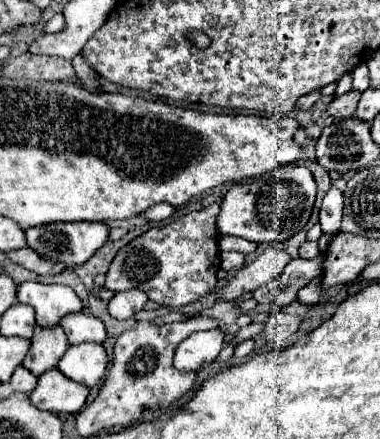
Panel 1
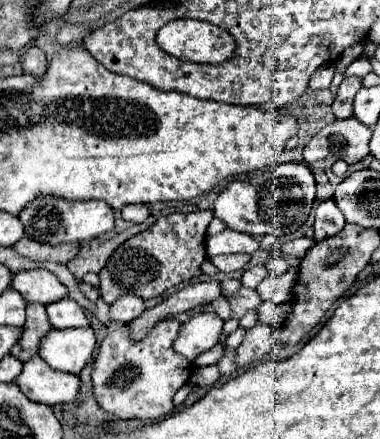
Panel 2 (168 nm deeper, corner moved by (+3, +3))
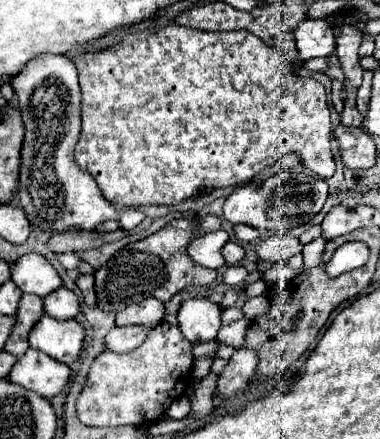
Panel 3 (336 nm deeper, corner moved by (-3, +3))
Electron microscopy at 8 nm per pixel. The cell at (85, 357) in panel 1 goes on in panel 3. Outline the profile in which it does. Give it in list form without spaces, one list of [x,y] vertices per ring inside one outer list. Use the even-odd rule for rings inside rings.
[[[43,316],[35,330],[31,330],[29,346],[71,366],[83,352],[85,344],[85,328],[75,320],[55,320],[51,316]]]

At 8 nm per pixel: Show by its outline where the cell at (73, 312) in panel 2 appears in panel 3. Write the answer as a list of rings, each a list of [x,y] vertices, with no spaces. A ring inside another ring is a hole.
[[[67,288],[51,292],[51,296],[47,296],[43,302],[45,314],[53,316],[55,320],[73,320],[79,314],[79,298]]]

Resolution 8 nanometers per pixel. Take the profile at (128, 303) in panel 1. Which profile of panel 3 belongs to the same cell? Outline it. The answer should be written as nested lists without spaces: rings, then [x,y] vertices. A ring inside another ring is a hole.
[[[145,298],[139,304],[131,304],[125,310],[117,312],[117,326],[129,326],[129,324],[155,326],[161,320],[163,320],[163,302],[155,298]]]

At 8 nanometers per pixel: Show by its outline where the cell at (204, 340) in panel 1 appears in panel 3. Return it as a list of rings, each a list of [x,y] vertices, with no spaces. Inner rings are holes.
[[[207,298],[185,300],[179,308],[179,328],[189,344],[217,340],[221,328],[221,308]]]

